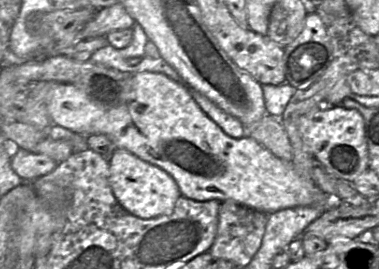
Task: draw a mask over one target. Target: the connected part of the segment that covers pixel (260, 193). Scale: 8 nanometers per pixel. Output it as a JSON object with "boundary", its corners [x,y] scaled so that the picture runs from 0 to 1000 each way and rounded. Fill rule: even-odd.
{"boundary":[[[367,268],[348,275],[346,331],[340,338],[338,372],[322,387],[309,390],[272,390],[240,368],[211,323],[187,309],[156,309],[140,320],[135,361],[129,368],[127,420],[137,465],[156,465],[177,476],[185,487],[211,502],[280,502],[303,539],[306,554],[330,554],[364,587],[404,610],[435,639],[441,639],[464,677],[480,732],[512,747],[549,747],[575,743],[580,755],[588,747],[609,747],[639,766],[678,781],[702,799],[731,788],[744,777],[773,773],[786,766],[831,766],[863,777],[876,770],[887,747],[879,747],[860,725],[826,669],[794,647],[770,610],[768,599],[744,595],[720,576],[707,554],[675,528],[662,509],[612,513],[602,506],[546,424],[528,401],[515,368],[509,364],[507,338],[483,309],[462,301],[435,275],[409,268]]]}

